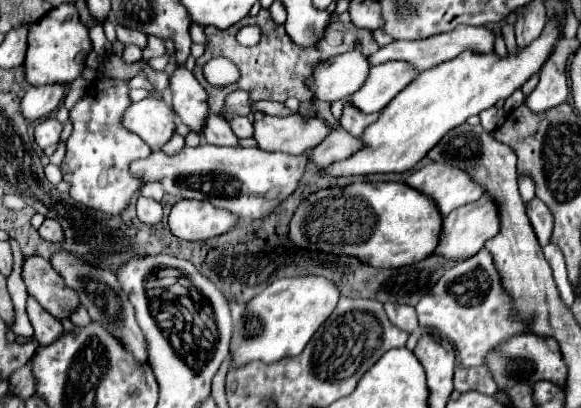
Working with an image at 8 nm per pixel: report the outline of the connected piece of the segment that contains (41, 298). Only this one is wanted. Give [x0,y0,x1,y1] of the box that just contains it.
[21,256,79,320]

